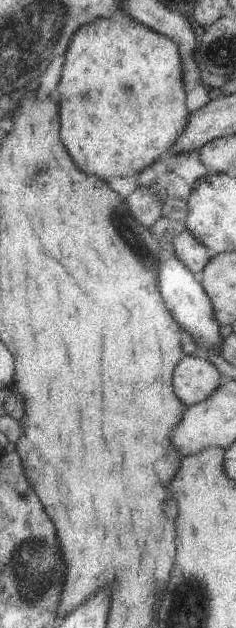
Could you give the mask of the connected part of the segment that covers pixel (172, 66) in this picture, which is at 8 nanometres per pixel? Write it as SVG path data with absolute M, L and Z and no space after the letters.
M94 18L80 26L66 48L60 80L54 88L58 104L60 142L66 146L72 162L86 174L98 178L130 178L152 166L186 128L188 106L182 82L182 62L174 40L126 18Z

